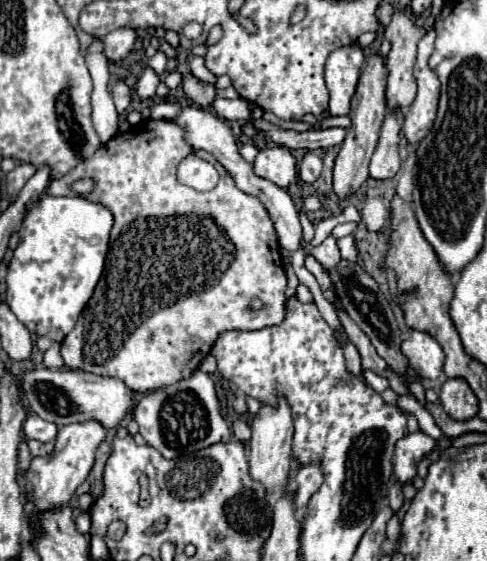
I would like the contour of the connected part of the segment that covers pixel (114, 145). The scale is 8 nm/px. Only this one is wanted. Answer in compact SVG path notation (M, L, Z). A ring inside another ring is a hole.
M141 121L129 131L115 135L97 149L93 157L79 163L67 175L51 181L47 189L49 195L71 195L69 185L73 181L93 177L97 187L87 199L105 205L115 217L103 273L107 283L97 283L81 315L83 327L75 327L61 343L61 357L67 367L113 377L123 381L133 393L145 393L191 375L211 351L219 333L229 329L257 331L283 323L287 275L267 209L257 197L237 189L233 177L207 151L197 151L197 155L213 163L219 171L217 187L201 193L177 183L177 165L191 151L193 149L183 139L183 131L173 121ZM251 297L263 301L259 311L247 311Z

